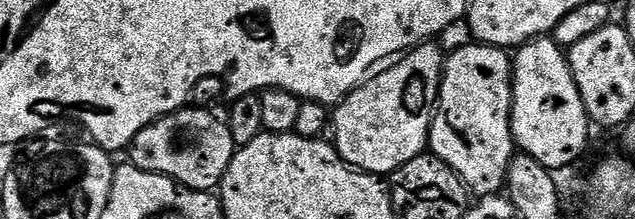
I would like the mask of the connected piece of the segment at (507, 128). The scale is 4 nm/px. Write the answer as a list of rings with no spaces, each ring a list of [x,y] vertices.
[[[468,43],[462,49],[451,52],[445,58],[445,71],[441,78],[441,93],[437,96],[437,107],[433,114],[433,125],[429,128],[429,144],[433,156],[443,159],[465,182],[465,188],[470,194],[478,198],[492,197],[500,194],[506,188],[509,179],[509,164],[513,162],[515,156],[515,142],[513,140],[513,128],[509,122],[509,113],[513,109],[513,62],[510,54],[503,49],[496,49],[493,45],[483,45],[480,43]]]

